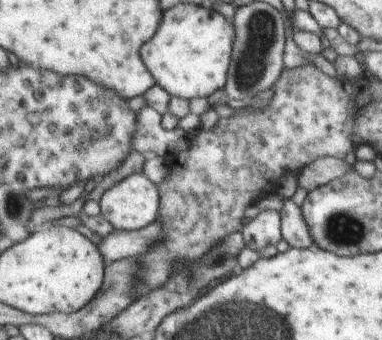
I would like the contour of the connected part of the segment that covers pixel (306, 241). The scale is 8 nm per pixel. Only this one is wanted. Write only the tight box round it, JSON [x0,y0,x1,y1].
[279,198,312,248]

